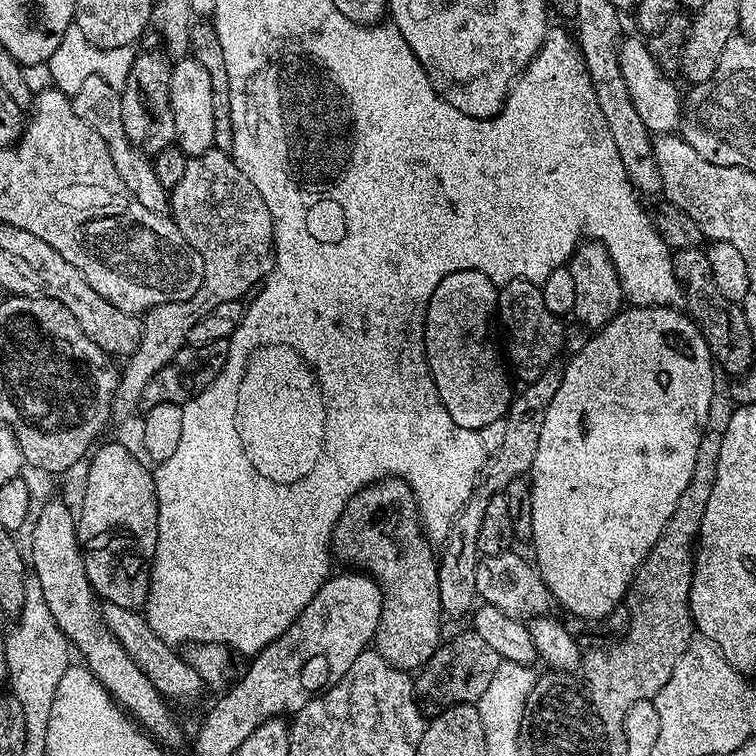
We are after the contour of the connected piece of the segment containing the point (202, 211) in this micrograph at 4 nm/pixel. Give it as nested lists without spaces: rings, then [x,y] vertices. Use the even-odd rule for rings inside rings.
[[[214,146],[209,152],[203,152],[200,156],[189,159],[186,174],[182,174],[182,182],[178,182],[178,186],[170,192],[170,219],[176,223],[178,230],[182,230],[186,242],[190,242],[190,246],[194,246],[194,250],[198,250],[202,258],[204,281],[202,286],[198,286],[198,294],[194,294],[191,301],[195,307],[197,306],[196,312],[192,312],[193,305],[189,301],[183,300],[177,304],[154,306],[143,313],[140,341],[131,356],[123,361],[124,368],[122,364],[122,371],[119,373],[116,385],[116,397],[112,399],[112,416],[116,418],[128,416],[132,411],[140,408],[142,390],[146,382],[150,382],[150,378],[154,378],[154,374],[158,374],[162,366],[169,364],[175,356],[181,355],[183,348],[180,347],[185,347],[190,330],[199,320],[206,318],[206,314],[210,314],[214,306],[222,306],[222,302],[240,300],[244,295],[247,297],[248,288],[255,289],[267,277],[268,270],[274,263],[272,219],[266,202],[260,197],[260,192],[254,190],[252,183],[242,174],[242,170],[238,170],[236,161],[230,158],[227,151],[219,152],[219,147]]]

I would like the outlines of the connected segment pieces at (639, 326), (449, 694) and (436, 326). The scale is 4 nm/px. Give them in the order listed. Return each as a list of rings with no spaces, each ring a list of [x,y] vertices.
[[[625,307],[623,310],[617,312],[610,323],[605,324],[604,327],[599,330],[593,331],[591,335],[589,335],[586,344],[574,353],[571,359],[572,361],[570,361],[568,365],[566,363],[563,365],[562,382],[558,386],[558,390],[554,394],[553,400],[550,401],[550,406],[546,409],[546,418],[542,422],[542,435],[538,438],[538,454],[534,454],[534,462],[532,463],[530,483],[532,486],[532,517],[534,518],[534,526],[532,527],[530,547],[536,551],[536,557],[534,557],[536,571],[540,573],[540,576],[546,582],[546,586],[551,590],[553,601],[555,601],[559,607],[561,604],[566,611],[573,612],[574,615],[581,616],[584,620],[600,620],[603,616],[610,615],[619,604],[621,607],[622,601],[627,597],[628,587],[632,585],[632,579],[638,570],[638,566],[642,566],[646,554],[658,542],[658,538],[662,534],[666,522],[674,514],[674,506],[678,506],[678,498],[682,495],[682,490],[686,490],[686,486],[690,482],[690,474],[694,474],[694,466],[696,465],[696,459],[698,458],[698,446],[702,442],[706,429],[709,427],[708,415],[712,412],[712,387],[716,384],[717,373],[714,371],[712,351],[708,349],[706,338],[700,333],[699,324],[688,315],[687,311],[677,310],[675,308]]]
[[[465,630],[453,640],[445,639],[436,653],[415,673],[412,695],[424,714],[445,712],[456,704],[476,704],[482,694],[486,694],[486,686],[490,686],[490,678],[494,678],[494,670],[501,663],[500,655],[483,638],[478,638],[476,632]]]
[[[481,269],[458,270],[442,278],[442,282],[438,282],[438,290],[434,290],[426,310],[424,357],[430,374],[434,378],[438,398],[442,406],[446,406],[446,414],[450,414],[450,418],[454,418],[454,422],[463,428],[479,430],[484,426],[489,426],[490,422],[503,420],[508,415],[508,407],[512,404],[514,388],[508,385],[509,373],[502,360],[502,365],[500,365],[500,360],[496,357],[491,342],[488,341],[488,323],[491,320],[493,323],[494,320],[497,291],[497,284],[490,278],[486,278],[486,274]]]

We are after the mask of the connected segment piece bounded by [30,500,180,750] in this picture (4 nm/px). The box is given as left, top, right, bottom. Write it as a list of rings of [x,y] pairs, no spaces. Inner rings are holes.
[[[52,500],[40,513],[35,513],[31,521],[32,556],[30,552],[30,568],[34,578],[42,586],[42,594],[46,598],[46,606],[50,606],[50,614],[54,614],[54,622],[68,637],[71,647],[81,652],[83,663],[102,682],[102,686],[113,700],[147,732],[157,744],[171,750],[180,740],[180,728],[172,717],[169,701],[138,670],[134,658],[122,650],[122,642],[110,634],[100,615],[98,597],[93,592],[86,578],[84,555],[80,553],[80,544],[76,541],[77,517],[60,500]]]

